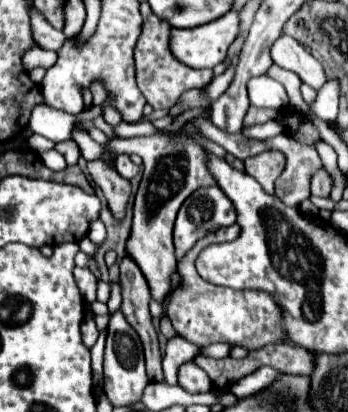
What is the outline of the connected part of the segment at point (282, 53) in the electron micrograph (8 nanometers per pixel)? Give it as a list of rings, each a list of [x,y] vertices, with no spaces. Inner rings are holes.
[[[287,34],[279,36],[279,40],[275,40],[271,46],[271,60],[281,68],[299,74],[299,78],[315,90],[325,84],[325,72],[321,64],[295,38]]]

